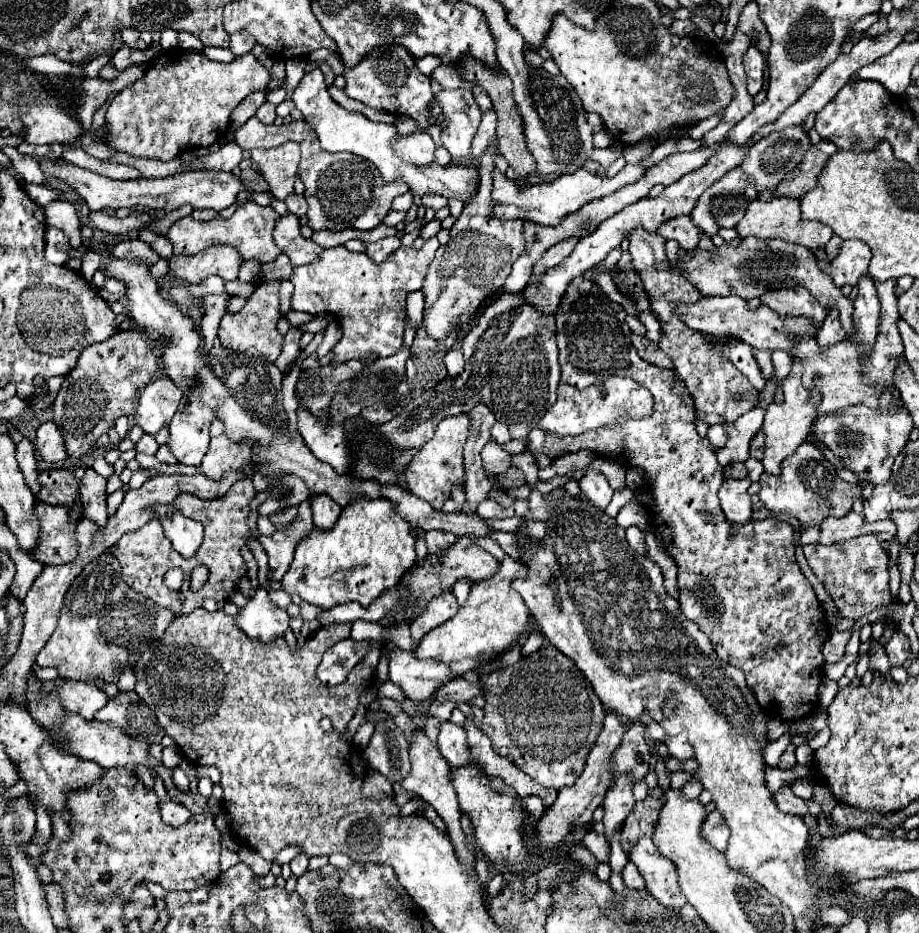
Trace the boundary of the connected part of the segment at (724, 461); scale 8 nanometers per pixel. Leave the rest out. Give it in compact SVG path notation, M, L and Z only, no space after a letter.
M754 407L726 427L728 441L722 449L716 451L720 467L728 467L736 461L744 463L748 459L748 443L762 429L762 419L764 419L764 409Z

